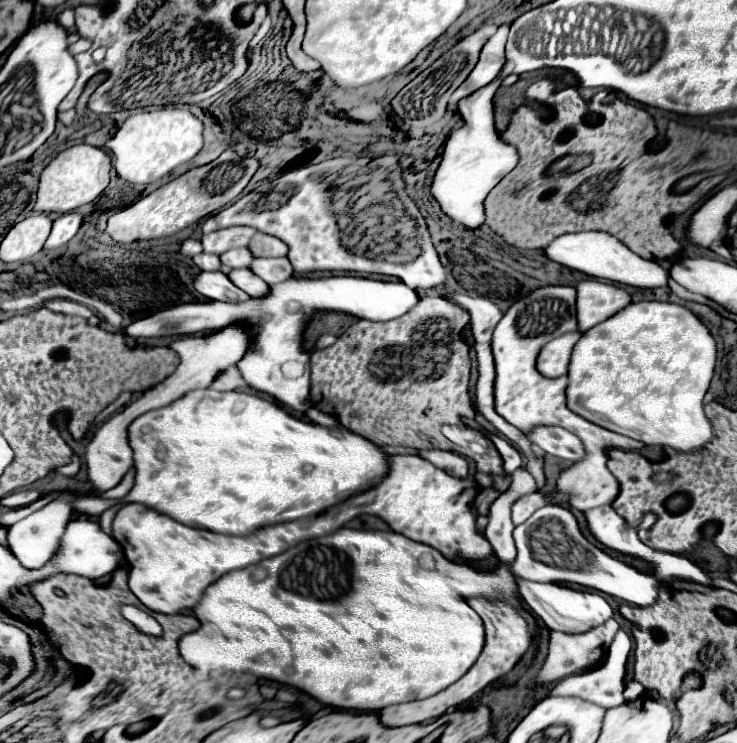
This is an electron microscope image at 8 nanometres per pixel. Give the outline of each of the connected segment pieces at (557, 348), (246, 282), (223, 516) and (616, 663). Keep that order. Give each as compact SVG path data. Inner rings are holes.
M565 334L565 336L549 342L539 354L537 370L541 370L541 374L545 374L547 378L565 376L569 372L569 360L571 360L571 352L577 344L577 338L581 338L581 336Z
M249 268L231 270L229 272L229 280L235 286L239 286L243 292L247 292L251 298L261 298L261 296L265 296L269 292L269 286L261 278L257 278Z
M211 388L189 392L189 394L185 394L185 398L181 398L181 402L175 402L173 406L167 406L161 410L151 410L149 414L143 414L141 418L137 418L129 426L129 444L135 452L133 458L135 458L135 468L137 468L135 486L129 492L129 502L145 504L161 514L175 518L181 524L189 524L193 528L205 528L205 530L219 532L219 534L231 534L231 536L249 536L255 530L271 526L271 524L283 524L283 522L291 522L295 518L305 518L305 514L321 514L331 504L343 502L349 496L369 490L375 484L379 484L381 478L385 478L389 474L389 470L391 470L389 456L393 456L393 454L385 452L381 446L377 446L375 442L363 438L361 434L347 430L345 426L329 430L325 426L305 422L305 420L299 420L299 418L287 414L277 402L267 400L263 396L247 394L247 392L217 392Z
M619 630L613 644L609 646L605 658L595 666L595 668L589 668L589 670L583 670L583 672L577 672L577 674L571 674L571 676L565 676L561 682L557 682L555 686L543 690L545 694L573 694L573 696L579 696L579 698L585 698L597 706L603 706L603 708L609 708L609 706L617 706L621 704L625 698L623 698L623 690L625 690L625 674L627 674L627 658L631 654L631 636L625 632L625 630Z

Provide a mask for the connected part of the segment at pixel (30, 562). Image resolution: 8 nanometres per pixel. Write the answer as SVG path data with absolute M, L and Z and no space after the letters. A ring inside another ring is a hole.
M51 502L51 504L43 506L41 510L29 514L27 518L23 518L17 524L7 528L9 550L15 554L17 560L21 560L29 568L43 566L49 560L49 554L55 550L61 530L65 528L65 522L69 522L69 518L73 518L73 514L75 514L75 510L67 502Z

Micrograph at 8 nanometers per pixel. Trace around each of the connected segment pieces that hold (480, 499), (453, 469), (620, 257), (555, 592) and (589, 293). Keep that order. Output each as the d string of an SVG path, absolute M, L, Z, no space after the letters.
M483 488L483 490L477 494L477 498L475 498L475 508L479 510L479 514L487 516L491 502L493 502L499 494L501 494L501 492L495 490L495 488Z
M419 450L419 456L457 478L465 478L469 474L469 464L461 454L445 450Z
M577 232L559 236L545 248L545 254L557 264L593 278L603 278L635 288L663 288L669 284L669 274L665 268L661 268L657 262L641 258L631 248L627 248L619 238L607 232Z
M521 582L519 592L527 602L527 606L545 622L549 630L565 630L571 634L579 634L613 618L609 602L597 592L575 590L563 584L541 584L541 582Z
M583 280L577 284L577 320L581 332L591 330L593 326L605 322L613 314L621 312L631 304L631 296L607 282L599 280Z

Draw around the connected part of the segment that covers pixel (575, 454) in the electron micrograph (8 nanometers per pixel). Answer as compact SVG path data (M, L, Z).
M535 426L533 430L521 434L529 440L529 444L539 446L547 454L569 462L577 462L585 454L581 440L573 432L559 426Z

